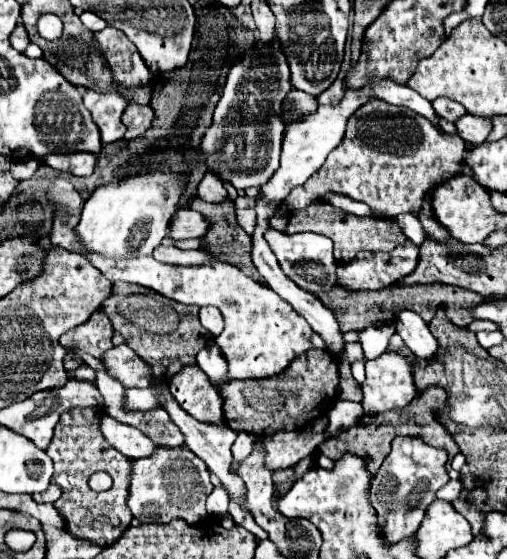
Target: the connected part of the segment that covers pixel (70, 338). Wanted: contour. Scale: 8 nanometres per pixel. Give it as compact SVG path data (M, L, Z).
M99 309L83 325L63 333L61 345L63 347L77 347L79 351L99 359L103 355L103 351L113 347L111 337L113 337L113 327L111 327L107 315Z

